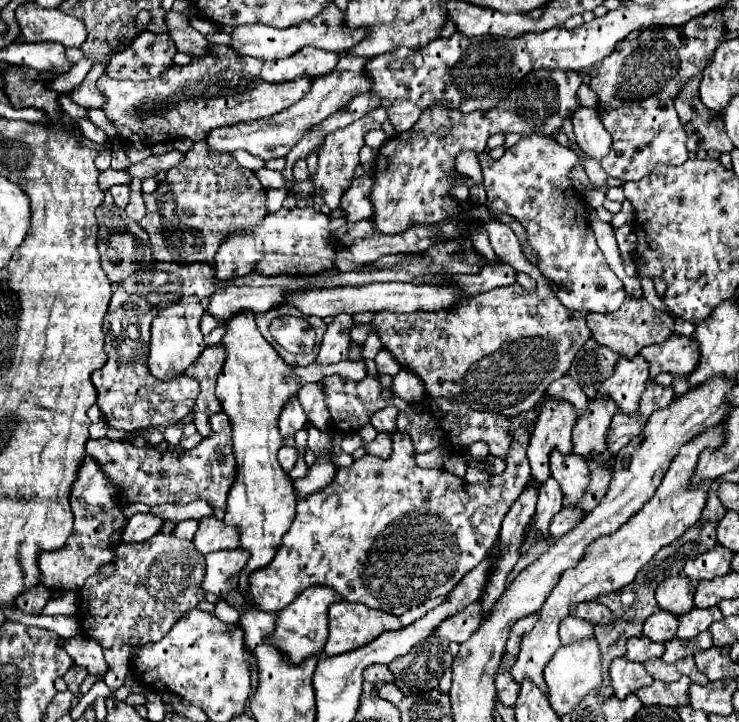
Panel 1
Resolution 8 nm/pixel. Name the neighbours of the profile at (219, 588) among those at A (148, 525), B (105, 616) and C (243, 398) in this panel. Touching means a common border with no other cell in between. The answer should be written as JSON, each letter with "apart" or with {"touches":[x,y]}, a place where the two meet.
{"A":"apart","B":{"touches":[203,576]},"C":{"touches":[245,563]}}

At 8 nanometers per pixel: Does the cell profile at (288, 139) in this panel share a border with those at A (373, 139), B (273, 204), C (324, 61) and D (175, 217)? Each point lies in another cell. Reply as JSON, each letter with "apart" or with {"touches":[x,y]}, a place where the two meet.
{"A":"apart","B":"apart","C":{"touches":[328,72]},"D":{"touches":[219,150]}}

